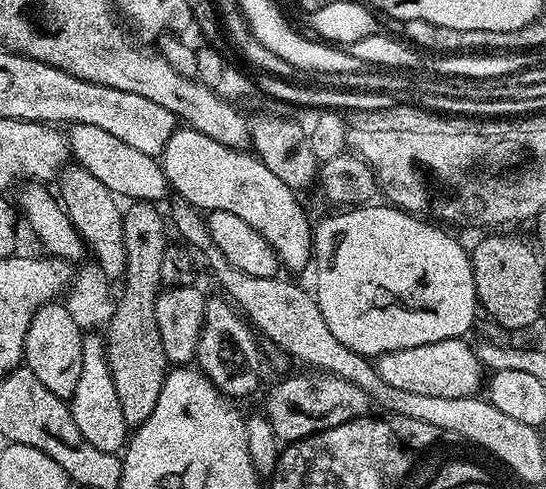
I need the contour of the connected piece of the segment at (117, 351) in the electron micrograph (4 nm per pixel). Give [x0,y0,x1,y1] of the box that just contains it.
[104,201,168,429]

